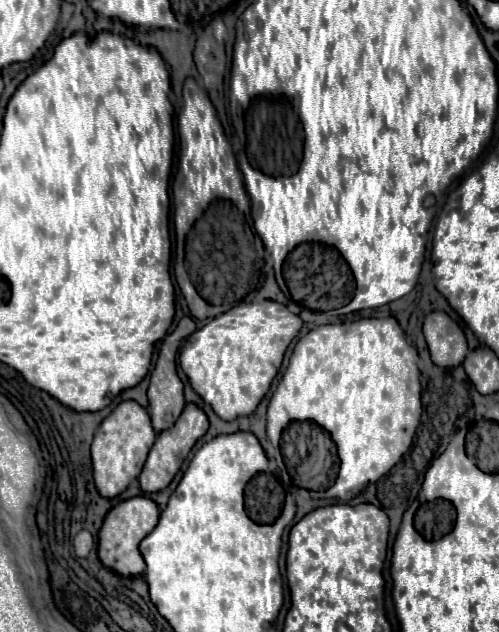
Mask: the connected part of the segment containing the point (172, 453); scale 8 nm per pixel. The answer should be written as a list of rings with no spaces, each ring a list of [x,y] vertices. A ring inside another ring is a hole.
[[[186,404],[184,412],[180,414],[180,418],[176,420],[176,424],[164,432],[160,432],[160,436],[156,438],[148,460],[144,464],[144,470],[140,474],[140,486],[144,492],[160,492],[164,490],[172,478],[176,476],[176,472],[180,470],[180,464],[184,462],[184,458],[188,456],[188,452],[192,450],[192,446],[196,444],[196,440],[200,436],[204,436],[208,430],[208,416],[204,414],[202,408],[198,408],[196,404]],[[206,426],[206,428],[204,428]]]

